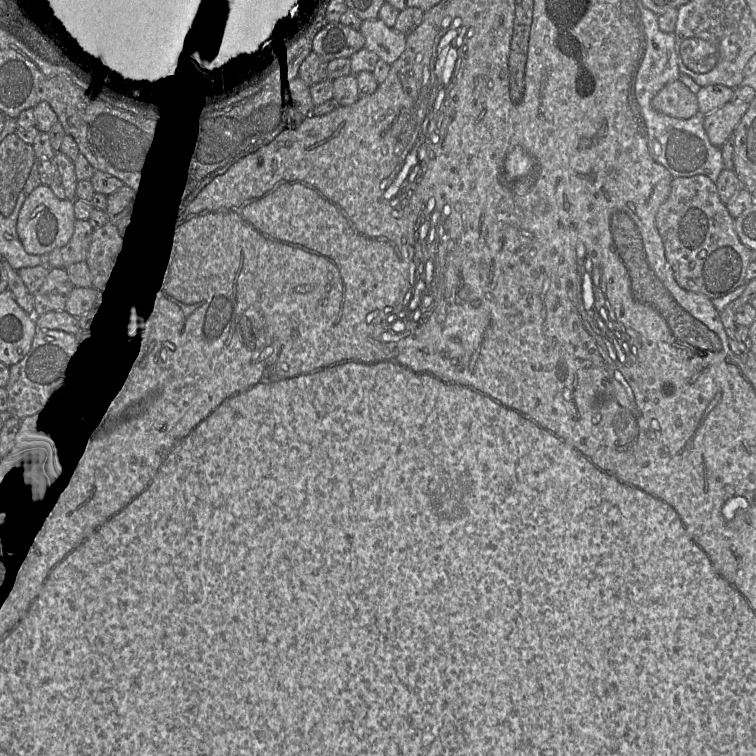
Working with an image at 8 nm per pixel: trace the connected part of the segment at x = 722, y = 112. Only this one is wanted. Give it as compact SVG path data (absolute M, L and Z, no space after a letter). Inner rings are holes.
M731 101L717 110L704 115L703 125L710 142L719 148L733 134L733 131L745 112L749 103L735 104Z

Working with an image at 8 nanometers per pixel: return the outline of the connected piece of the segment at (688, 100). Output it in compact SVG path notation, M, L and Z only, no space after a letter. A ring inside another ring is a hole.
M680 79L667 83L651 100L652 108L664 115L689 119L699 111L696 95Z

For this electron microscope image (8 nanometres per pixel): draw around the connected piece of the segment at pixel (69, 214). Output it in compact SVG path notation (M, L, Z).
M49 186L36 187L25 199L17 219L17 234L24 250L32 255L46 255L66 245L76 222L73 204L74 201L57 198Z

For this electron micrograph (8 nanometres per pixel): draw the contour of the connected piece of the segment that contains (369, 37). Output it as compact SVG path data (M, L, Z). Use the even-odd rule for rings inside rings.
M380 18L362 21L360 32L365 38L364 47L376 53L379 59L392 65L403 53L406 47L406 35L388 27Z

